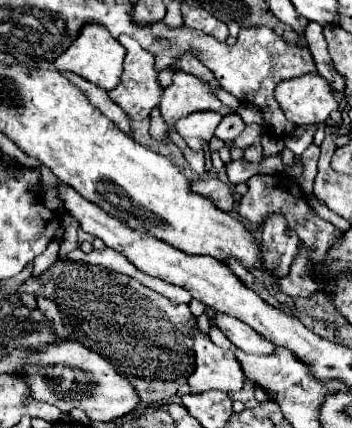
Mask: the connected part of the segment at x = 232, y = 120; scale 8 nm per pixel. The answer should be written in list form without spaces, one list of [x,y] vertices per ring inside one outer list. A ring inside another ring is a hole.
[[[230,113],[222,119],[222,123],[216,129],[216,137],[222,141],[234,141],[244,131],[244,121],[238,113]]]

